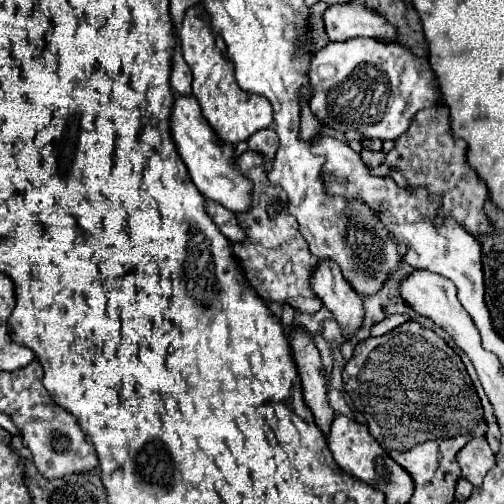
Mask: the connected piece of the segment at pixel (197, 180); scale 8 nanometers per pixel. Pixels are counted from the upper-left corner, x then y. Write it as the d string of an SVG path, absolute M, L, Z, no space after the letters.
M176 94L174 104L172 104L172 114L170 114L170 130L172 130L172 138L176 142L178 154L184 160L188 174L190 174L192 182L196 184L196 188L206 198L220 202L222 206L226 206L228 210L232 210L236 214L242 210L248 210L252 182L248 182L246 176L236 170L234 154L232 154L234 148L216 138L210 124L204 120L200 104L194 96Z

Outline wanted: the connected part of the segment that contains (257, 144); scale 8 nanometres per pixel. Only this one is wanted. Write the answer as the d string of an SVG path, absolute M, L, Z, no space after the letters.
M274 128L258 130L256 134L252 134L248 138L248 146L252 152L260 152L264 156L264 162L270 164L276 154L276 148L278 148L278 136L276 136Z

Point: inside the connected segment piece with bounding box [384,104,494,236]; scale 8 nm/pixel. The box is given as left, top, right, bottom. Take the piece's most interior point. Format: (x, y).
(426, 155)

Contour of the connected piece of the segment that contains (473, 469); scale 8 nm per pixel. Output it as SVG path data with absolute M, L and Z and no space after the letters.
M476 438L468 442L456 456L460 468L462 468L462 478L470 480L474 486L480 486L488 470L496 466L496 454L488 446L486 438Z

